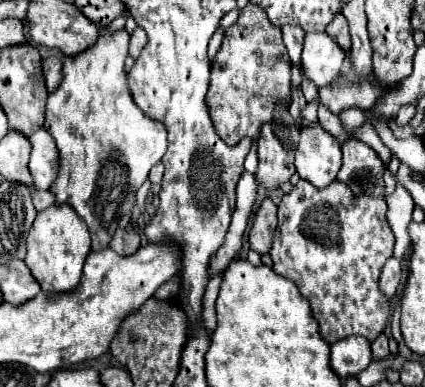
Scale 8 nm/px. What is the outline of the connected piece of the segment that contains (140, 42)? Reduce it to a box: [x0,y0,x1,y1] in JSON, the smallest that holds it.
[128,27,148,59]

